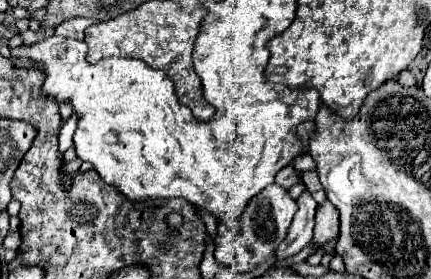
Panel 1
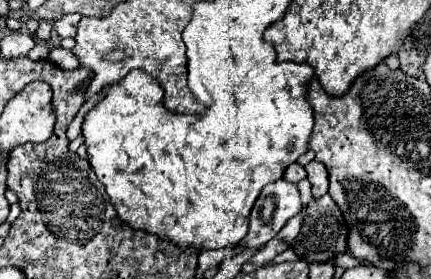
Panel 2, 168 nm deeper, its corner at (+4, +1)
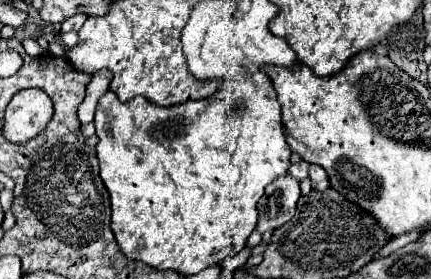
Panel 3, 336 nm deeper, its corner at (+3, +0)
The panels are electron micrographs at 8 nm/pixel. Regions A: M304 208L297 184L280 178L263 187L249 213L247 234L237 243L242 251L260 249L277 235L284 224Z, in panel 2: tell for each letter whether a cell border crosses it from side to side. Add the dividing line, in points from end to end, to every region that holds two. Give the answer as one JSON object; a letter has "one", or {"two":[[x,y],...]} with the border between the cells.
{"A":"one"}

